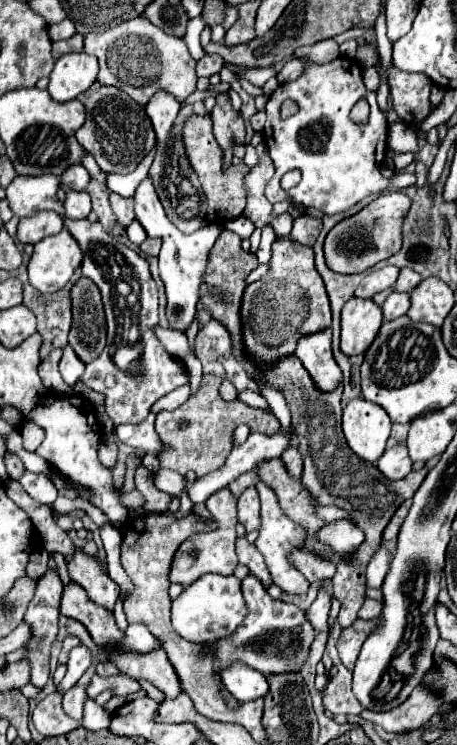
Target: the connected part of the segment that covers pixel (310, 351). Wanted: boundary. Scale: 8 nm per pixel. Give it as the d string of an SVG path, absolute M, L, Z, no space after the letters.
M332 329L314 333L314 337L302 337L296 347L296 357L310 373L316 389L328 393L334 391L342 381L342 371L332 357Z

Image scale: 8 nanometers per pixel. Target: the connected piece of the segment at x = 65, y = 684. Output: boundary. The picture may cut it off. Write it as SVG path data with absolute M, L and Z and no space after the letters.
M84 645L74 647L70 653L70 659L68 659L68 671L66 671L62 683L56 687L56 691L64 695L72 685L76 685L76 681L90 667L90 663L92 663L92 653Z

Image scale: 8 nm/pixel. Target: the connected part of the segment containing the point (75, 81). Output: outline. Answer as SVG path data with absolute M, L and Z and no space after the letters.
M66 53L62 55L50 73L48 93L54 101L70 101L76 99L82 91L86 91L98 75L98 61L88 53Z

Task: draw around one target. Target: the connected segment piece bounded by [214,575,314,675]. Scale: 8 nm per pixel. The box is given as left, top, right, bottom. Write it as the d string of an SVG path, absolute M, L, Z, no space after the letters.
M248 575L242 581L242 591L248 605L244 623L230 637L214 643L214 657L220 659L220 669L230 665L230 661L246 661L246 665L258 669L264 675L300 671L306 663L310 643L314 641L314 629L310 629L304 613L296 605L272 599L262 587L260 579L254 575Z

